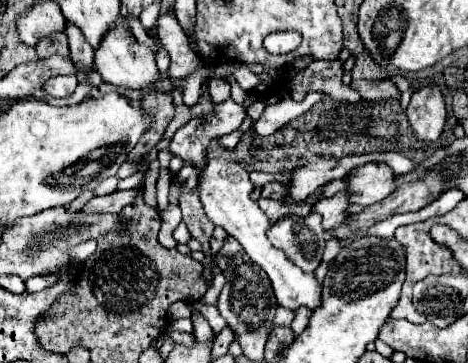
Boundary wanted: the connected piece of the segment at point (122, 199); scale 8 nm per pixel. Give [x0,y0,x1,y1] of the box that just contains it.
[85,189,143,213]

